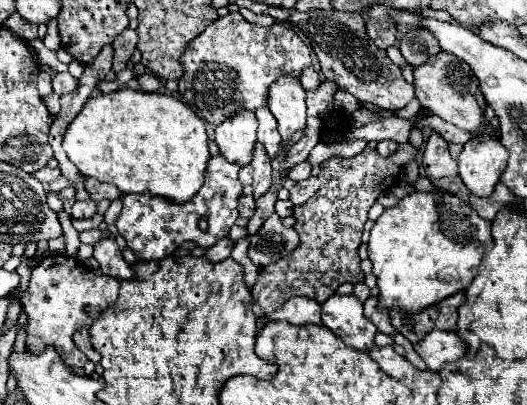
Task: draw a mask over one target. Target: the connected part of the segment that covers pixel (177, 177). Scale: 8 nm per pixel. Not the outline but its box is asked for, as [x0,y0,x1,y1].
[63,89,209,203]

